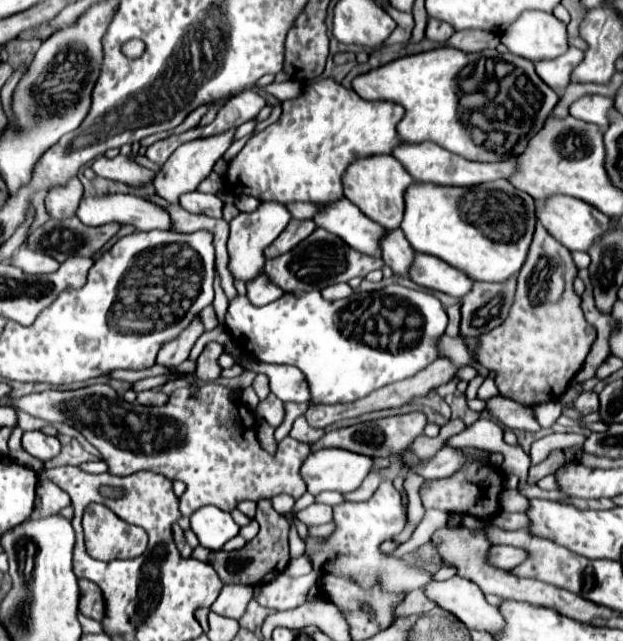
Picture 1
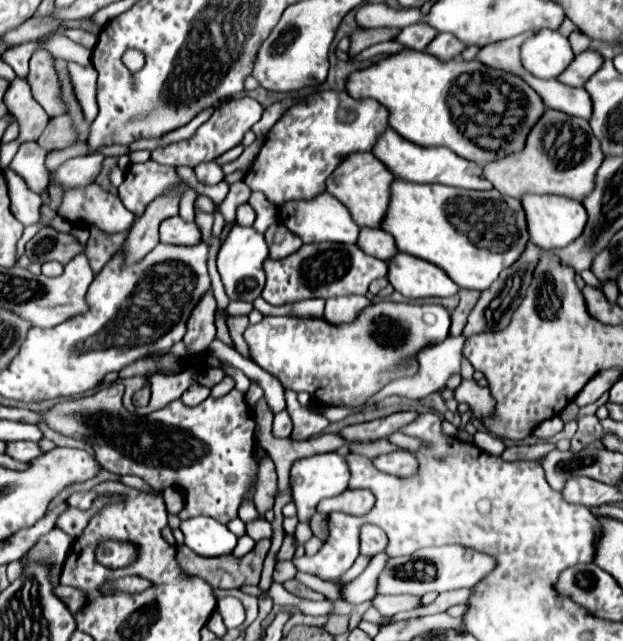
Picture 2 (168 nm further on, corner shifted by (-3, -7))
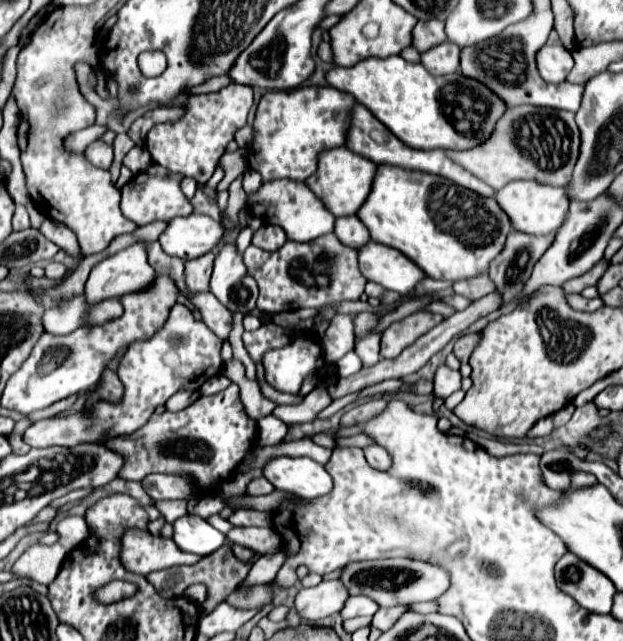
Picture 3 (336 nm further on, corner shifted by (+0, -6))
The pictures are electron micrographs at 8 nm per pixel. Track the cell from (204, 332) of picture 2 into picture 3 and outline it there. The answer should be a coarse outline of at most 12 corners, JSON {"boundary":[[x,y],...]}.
{"boundary":[[213,253],[185,263],[189,297],[209,291]]}

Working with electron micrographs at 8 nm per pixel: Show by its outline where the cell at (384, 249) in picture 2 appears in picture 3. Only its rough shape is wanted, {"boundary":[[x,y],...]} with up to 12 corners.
{"boundary":[[339,217],[335,235],[353,249],[371,243],[357,217]]}

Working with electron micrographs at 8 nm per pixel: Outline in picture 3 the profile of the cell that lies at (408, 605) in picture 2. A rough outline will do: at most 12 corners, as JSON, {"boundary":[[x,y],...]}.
{"boundary":[[357,595],[345,603],[345,619],[375,615],[377,603]]}

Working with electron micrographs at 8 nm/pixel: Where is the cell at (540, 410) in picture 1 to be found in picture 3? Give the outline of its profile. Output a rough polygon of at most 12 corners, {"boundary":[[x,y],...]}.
{"boundary":[[553,419],[535,423],[527,437],[545,437],[553,431]]}

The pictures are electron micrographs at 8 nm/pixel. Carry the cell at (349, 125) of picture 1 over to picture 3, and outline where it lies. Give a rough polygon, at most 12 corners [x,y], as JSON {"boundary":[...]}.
{"boundary":[[335,87],[269,91],[249,169],[307,181],[347,143],[355,97]]}

